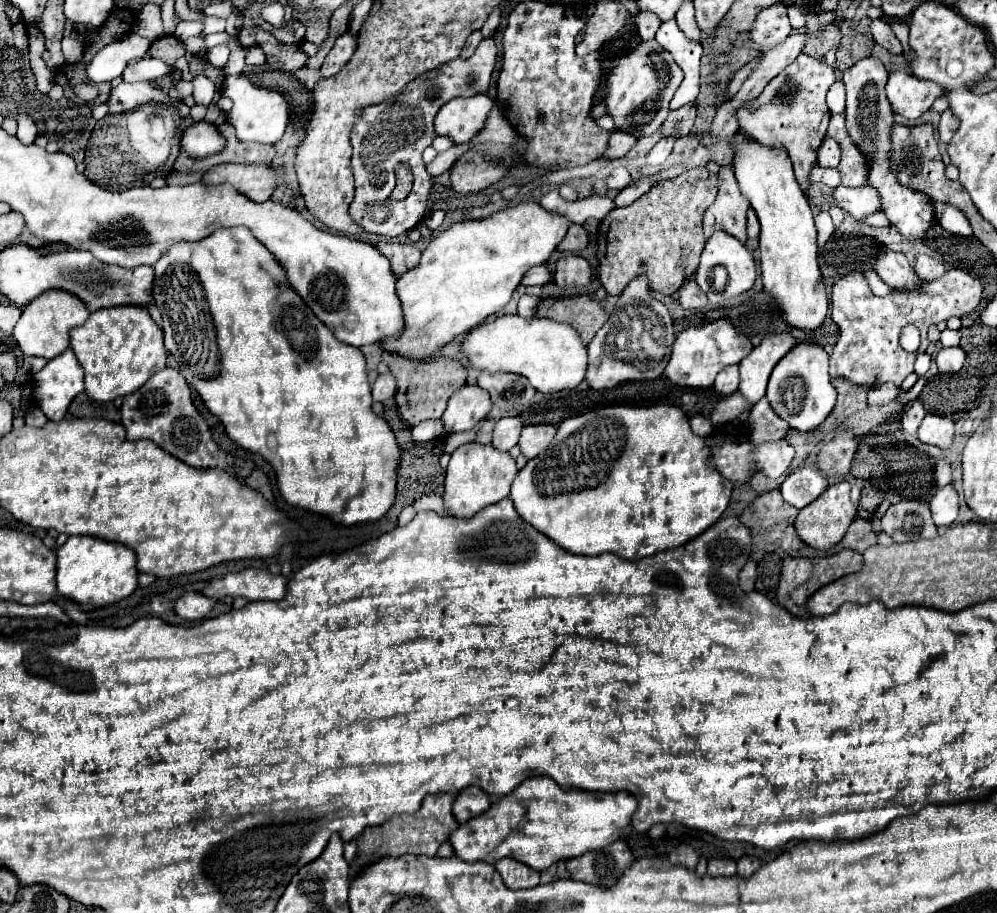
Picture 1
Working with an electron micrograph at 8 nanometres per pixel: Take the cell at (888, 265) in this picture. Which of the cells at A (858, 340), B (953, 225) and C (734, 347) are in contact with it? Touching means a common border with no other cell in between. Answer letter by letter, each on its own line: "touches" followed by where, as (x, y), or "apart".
A: touches (911, 290)
B: apart
C: apart

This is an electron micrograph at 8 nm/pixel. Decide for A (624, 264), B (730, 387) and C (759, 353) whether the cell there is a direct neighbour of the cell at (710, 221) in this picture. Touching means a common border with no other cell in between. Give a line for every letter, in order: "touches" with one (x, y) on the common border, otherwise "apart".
A: touches (709, 206)
B: apart
C: apart

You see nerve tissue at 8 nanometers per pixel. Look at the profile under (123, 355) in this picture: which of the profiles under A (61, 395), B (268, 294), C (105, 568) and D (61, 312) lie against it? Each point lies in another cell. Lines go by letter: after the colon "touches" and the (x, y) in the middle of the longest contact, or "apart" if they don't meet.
A: touches (80, 366)
B: touches (164, 345)
C: apart
D: touches (76, 326)

